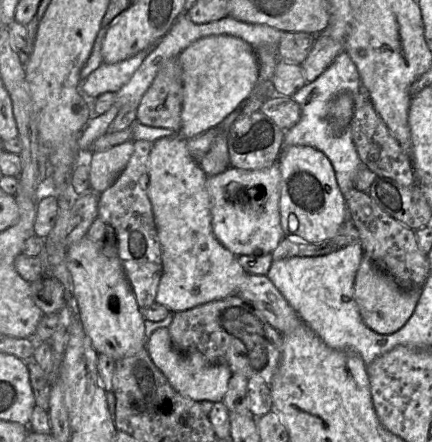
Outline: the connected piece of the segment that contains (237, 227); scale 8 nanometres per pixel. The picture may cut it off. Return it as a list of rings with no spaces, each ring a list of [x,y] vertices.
[[[279,162],[261,170],[244,170],[230,166],[224,172],[208,176],[212,227],[220,243],[236,256],[260,256],[272,253],[285,237],[281,226]]]

